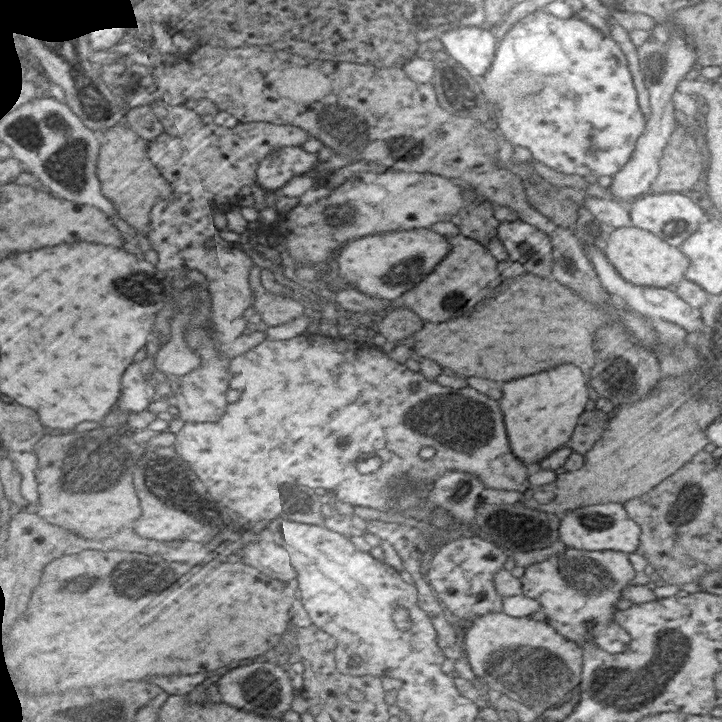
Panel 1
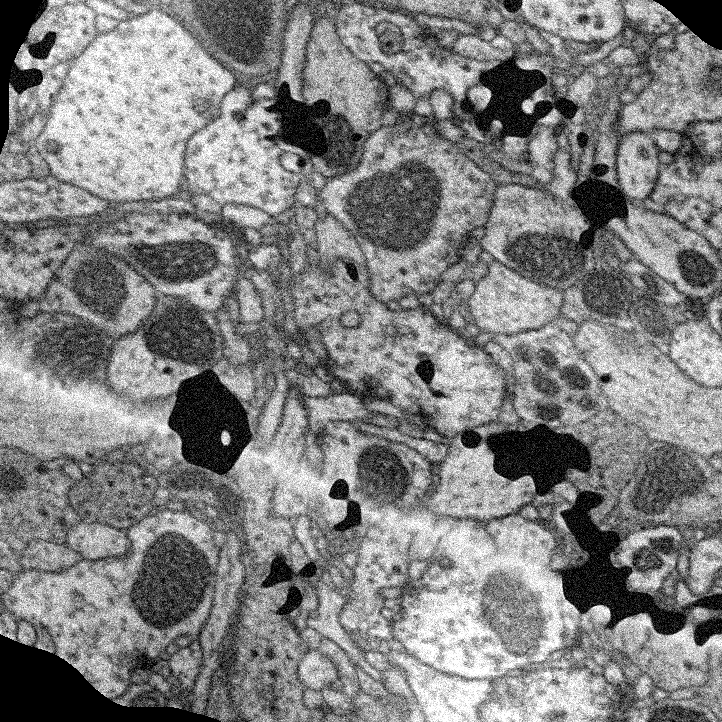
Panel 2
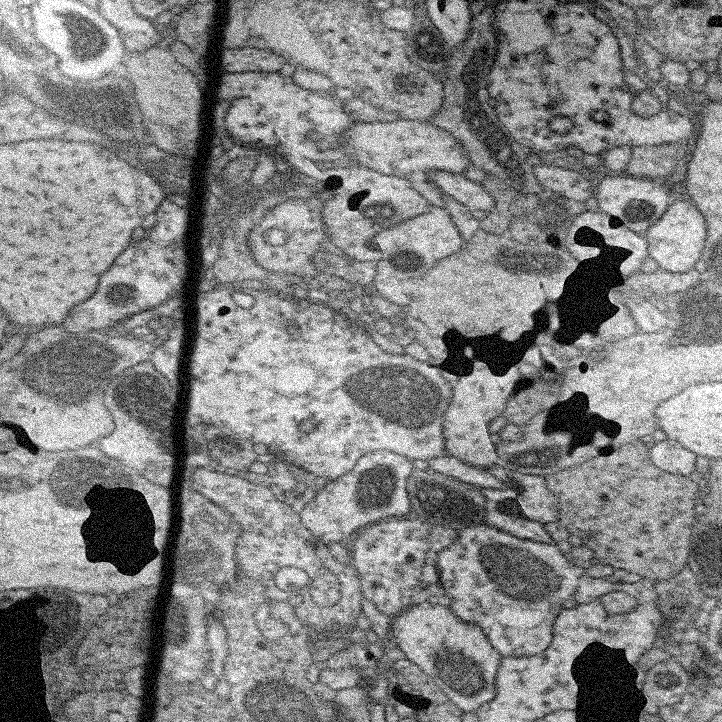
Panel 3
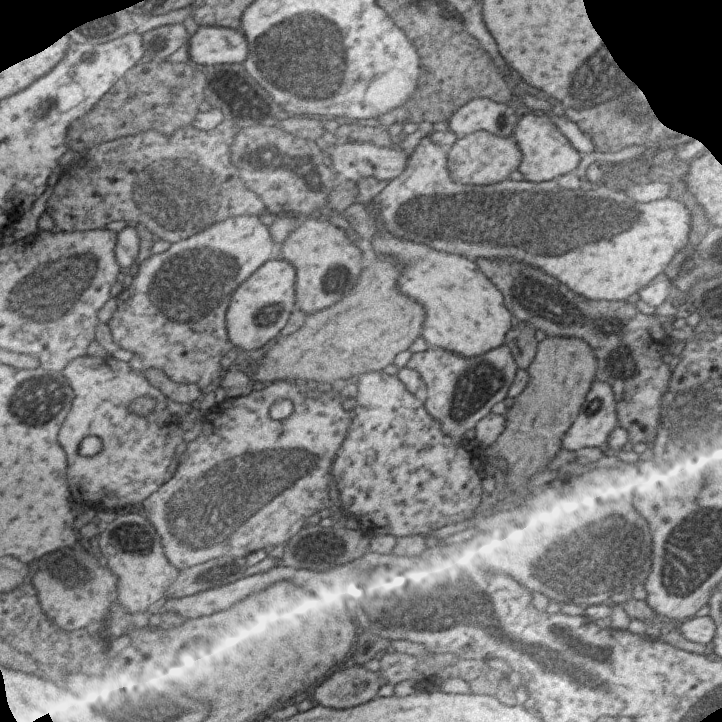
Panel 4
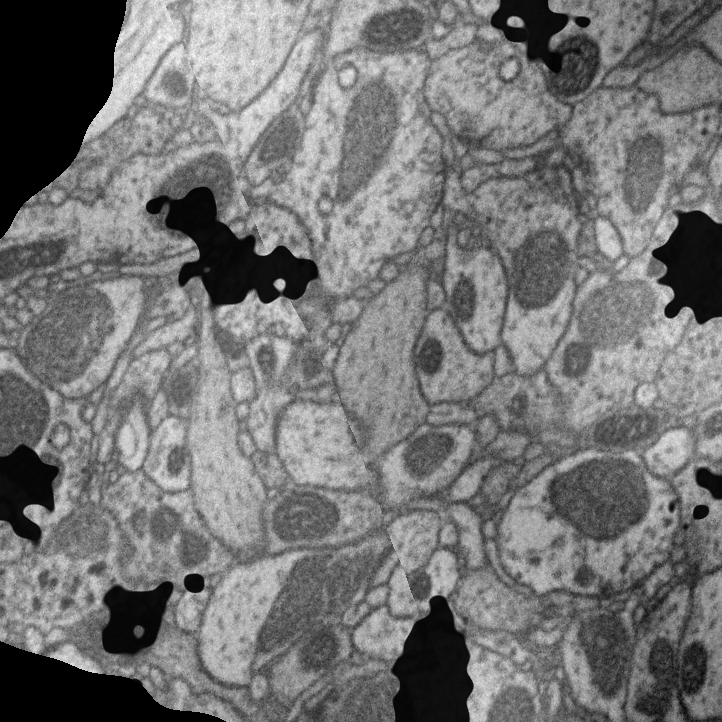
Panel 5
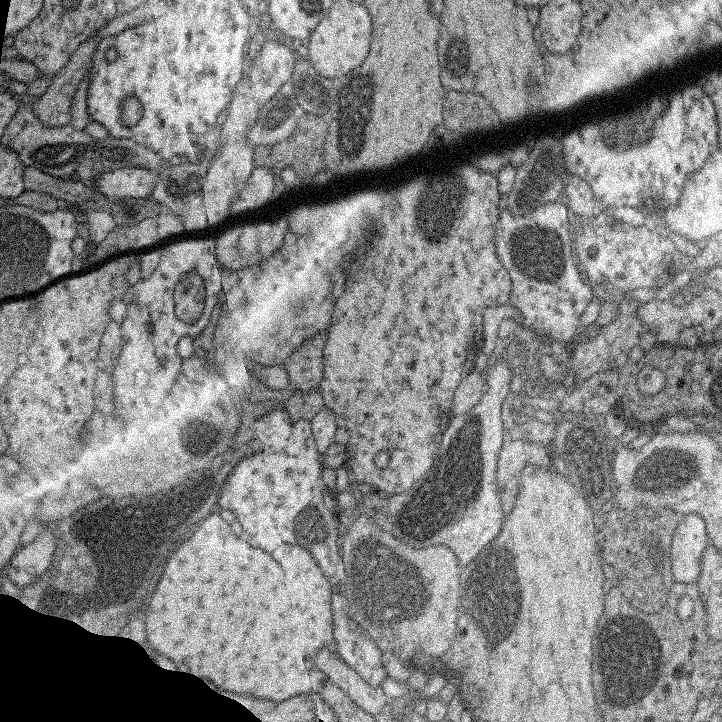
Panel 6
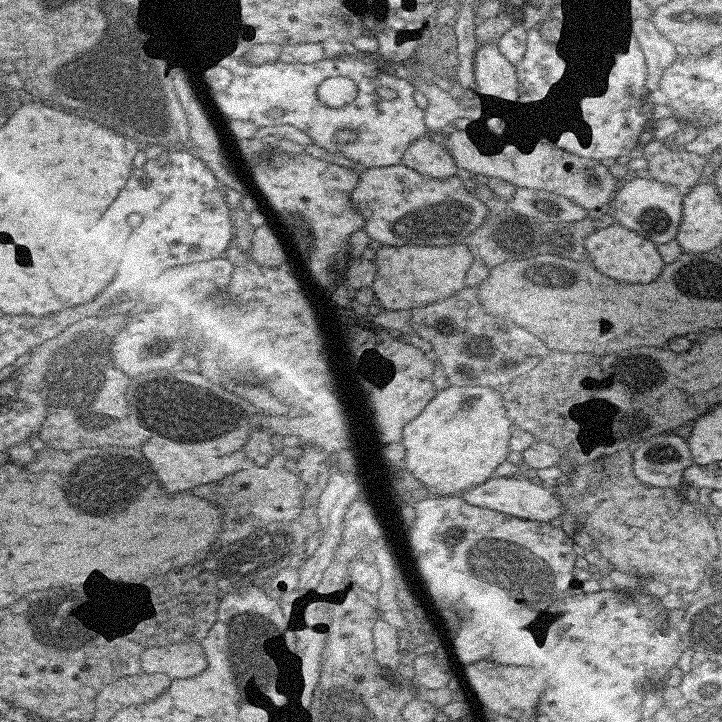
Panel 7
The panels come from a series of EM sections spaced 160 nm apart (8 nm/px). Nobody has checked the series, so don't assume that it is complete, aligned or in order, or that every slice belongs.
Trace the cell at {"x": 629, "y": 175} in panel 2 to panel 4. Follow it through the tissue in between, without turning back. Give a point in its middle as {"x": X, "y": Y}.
{"x": 210, "y": 46}

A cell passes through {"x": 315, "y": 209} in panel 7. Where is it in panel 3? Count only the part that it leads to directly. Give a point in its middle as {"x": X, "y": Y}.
{"x": 299, "y": 218}

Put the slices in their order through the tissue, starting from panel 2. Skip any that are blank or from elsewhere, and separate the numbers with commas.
2, 7, 6, 3, 1, 5, 4

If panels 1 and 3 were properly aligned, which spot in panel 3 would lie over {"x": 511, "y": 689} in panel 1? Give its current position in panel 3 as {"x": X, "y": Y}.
{"x": 420, "y": 670}

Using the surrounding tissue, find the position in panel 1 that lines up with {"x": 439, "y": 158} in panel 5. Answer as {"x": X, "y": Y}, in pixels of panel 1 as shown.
{"x": 259, "y": 350}

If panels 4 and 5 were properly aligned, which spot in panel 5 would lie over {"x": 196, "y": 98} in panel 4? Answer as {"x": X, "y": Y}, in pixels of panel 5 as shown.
{"x": 663, "y": 395}

